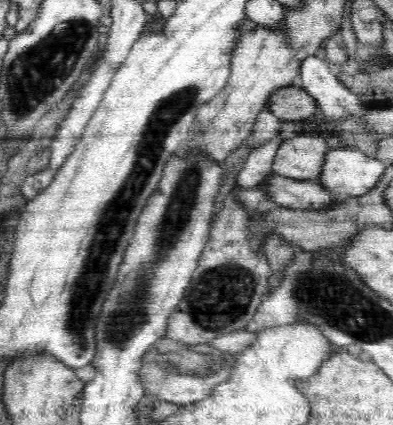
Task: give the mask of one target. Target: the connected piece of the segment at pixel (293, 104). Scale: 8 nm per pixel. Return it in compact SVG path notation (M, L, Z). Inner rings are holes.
M290 85L278 89L266 103L267 111L274 114L281 121L299 121L317 114L319 107L302 88Z

